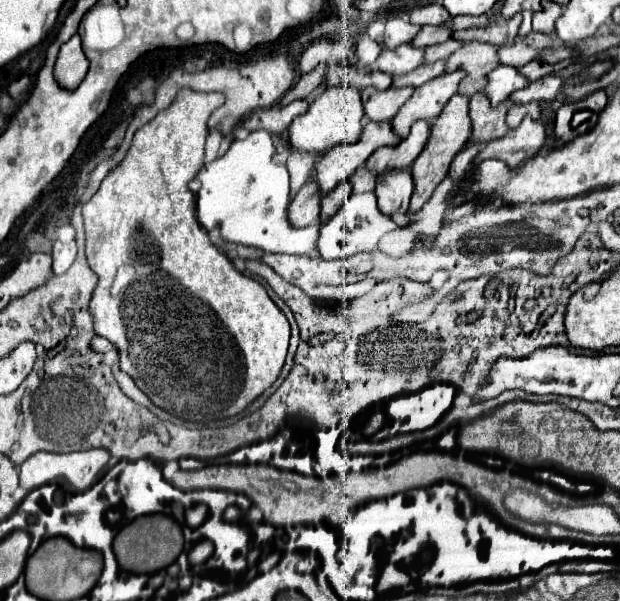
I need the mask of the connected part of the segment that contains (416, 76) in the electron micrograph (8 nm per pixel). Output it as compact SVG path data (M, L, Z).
M438 60L434 64L424 64L420 68L412 70L412 74L396 76L394 82L392 82L392 86L406 86L406 84L410 84L410 86L418 88L420 84L424 84L424 82L428 82L428 80L444 74L444 70L446 70L446 60Z

